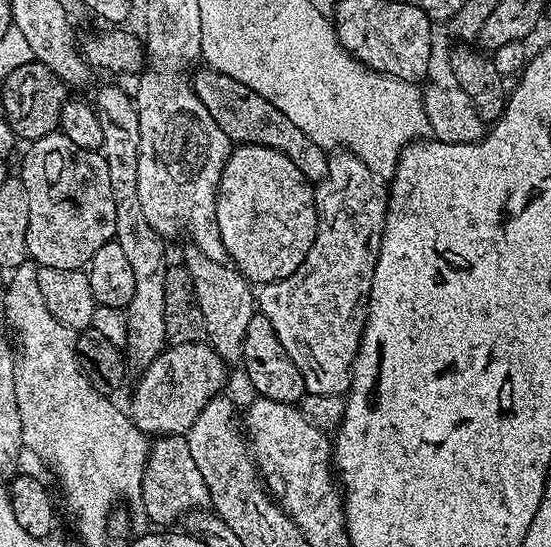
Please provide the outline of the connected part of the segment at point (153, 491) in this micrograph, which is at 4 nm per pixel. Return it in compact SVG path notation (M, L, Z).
M168 433L151 444L142 480L141 505L154 527L173 526L170 525L173 521L181 522L187 513L205 510L210 505L204 475L200 475L200 467L196 467L196 462L192 460L192 451L183 434Z

